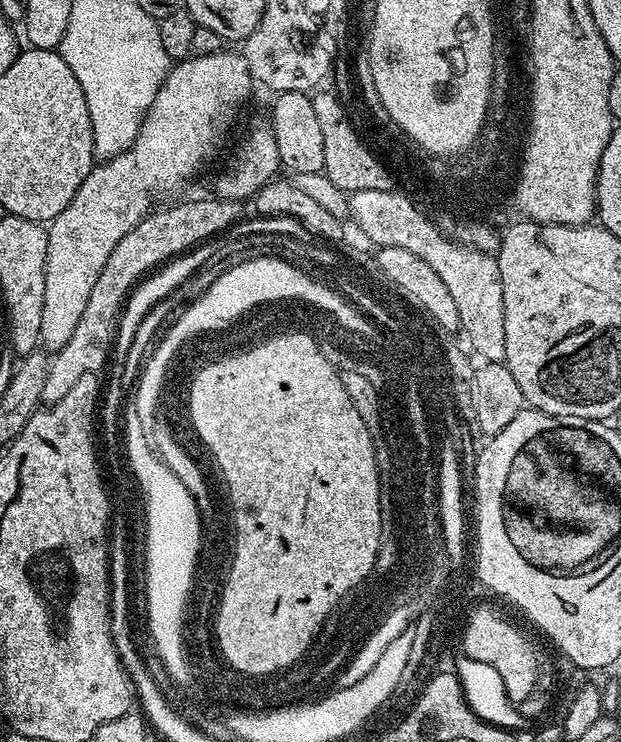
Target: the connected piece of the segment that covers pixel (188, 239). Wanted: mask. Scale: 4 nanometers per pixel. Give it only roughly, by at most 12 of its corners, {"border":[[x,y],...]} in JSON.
{"border":[[184,200],[114,246],[41,394],[103,373],[124,301],[172,257],[216,238],[241,201]]}

